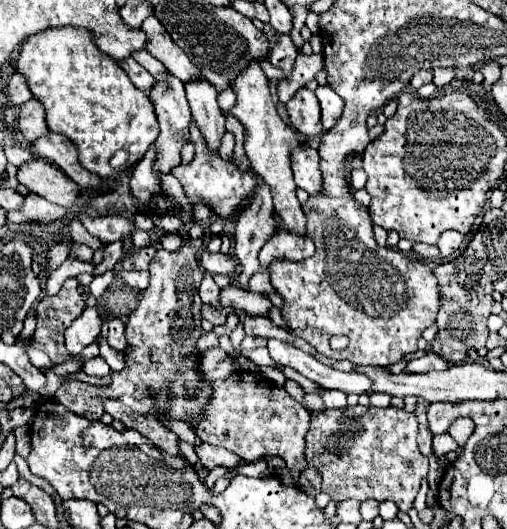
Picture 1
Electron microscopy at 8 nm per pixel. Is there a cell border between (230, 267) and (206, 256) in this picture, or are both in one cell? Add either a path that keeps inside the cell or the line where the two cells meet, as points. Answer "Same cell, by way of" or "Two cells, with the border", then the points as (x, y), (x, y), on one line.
Same cell, by way of (216, 266)

